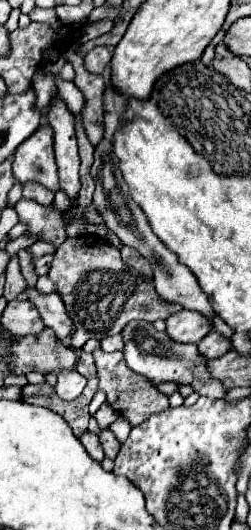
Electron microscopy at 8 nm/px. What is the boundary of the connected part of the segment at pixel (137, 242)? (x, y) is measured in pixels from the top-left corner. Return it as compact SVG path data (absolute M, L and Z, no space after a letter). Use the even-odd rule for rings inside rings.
M102 139L100 145L96 147L96 151L94 151L94 165L90 169L90 175L92 175L94 183L96 183L96 191L94 191L94 201L92 203L94 203L96 211L102 215L104 225L112 233L116 233L124 245L134 247L142 257L146 257L150 261L150 265L154 269L154 285L156 285L156 291L160 293L160 297L170 301L170 303L178 303L184 309L194 309L194 311L202 313L204 317L208 317L210 323L214 323L214 309L212 309L206 293L200 289L194 273L186 265L180 265L178 257L174 257L174 253L152 233L150 225L148 225L148 221L144 217L144 211L132 201L132 195L128 193L128 185L122 179L116 155L112 153L112 143L110 141ZM104 167L112 167L112 175L116 179L114 189L106 189L104 187L104 181L102 181L102 169Z

